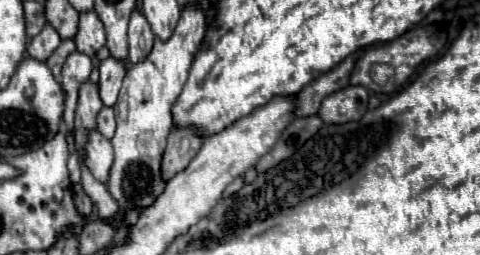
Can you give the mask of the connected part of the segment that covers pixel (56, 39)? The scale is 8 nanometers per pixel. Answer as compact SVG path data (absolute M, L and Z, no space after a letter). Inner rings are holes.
M48 23L36 37L30 39L30 43L28 43L28 55L34 57L34 59L38 59L38 61L46 61L60 43L62 43L60 35Z

